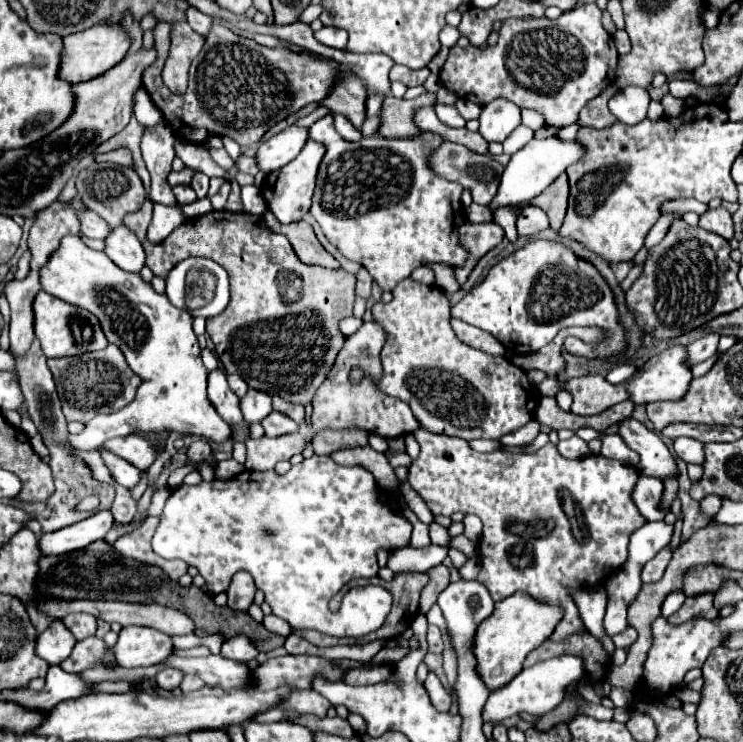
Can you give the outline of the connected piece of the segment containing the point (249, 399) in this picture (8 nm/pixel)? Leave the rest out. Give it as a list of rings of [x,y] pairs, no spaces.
[[[249,389],[247,395],[241,399],[241,411],[245,413],[247,423],[261,423],[273,411],[271,397],[267,393]]]

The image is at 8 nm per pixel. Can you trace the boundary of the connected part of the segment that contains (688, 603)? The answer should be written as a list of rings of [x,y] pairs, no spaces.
[[[703,593],[703,595],[695,595],[695,597],[687,597],[683,607],[673,613],[667,621],[671,625],[679,625],[685,621],[691,621],[695,617],[703,617],[703,619],[715,619],[719,615],[719,611],[713,607],[713,595],[711,593]]]

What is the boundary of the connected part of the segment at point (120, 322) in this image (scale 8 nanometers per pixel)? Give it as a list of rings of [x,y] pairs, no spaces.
[[[77,235],[61,239],[59,249],[41,267],[39,277],[45,293],[93,313],[107,341],[123,351],[133,373],[145,381],[139,385],[133,403],[125,409],[97,415],[85,425],[83,433],[71,435],[75,449],[93,451],[107,439],[133,433],[177,431],[183,435],[203,435],[213,441],[231,437],[229,425],[225,425],[207,399],[207,369],[203,367],[197,335],[191,327],[193,317],[187,309],[173,307],[167,295],[155,293],[141,275],[119,269],[103,251],[87,247]]]

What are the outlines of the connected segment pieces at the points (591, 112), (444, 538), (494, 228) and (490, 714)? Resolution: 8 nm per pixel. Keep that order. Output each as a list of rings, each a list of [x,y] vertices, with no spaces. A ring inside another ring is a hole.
[[[616,84],[609,85],[601,95],[589,101],[589,105],[585,105],[585,109],[579,113],[579,123],[583,127],[595,127],[595,129],[605,129],[617,123],[615,115],[609,111],[608,102],[618,90]]]
[[[429,525],[429,535],[431,535],[431,543],[439,543],[439,545],[445,545],[447,547],[447,543],[449,543],[449,533],[447,533],[447,529],[445,527],[441,527],[441,525]]]
[[[465,223],[461,227],[461,241],[469,249],[469,261],[467,261],[465,267],[455,269],[455,279],[457,279],[459,285],[463,285],[469,279],[469,275],[471,275],[473,267],[477,265],[477,261],[487,251],[497,247],[497,243],[503,237],[505,237],[505,233],[497,223]]]
[[[569,653],[541,661],[533,667],[527,667],[509,685],[505,685],[503,689],[497,689],[489,695],[489,699],[483,707],[483,721],[491,721],[493,725],[497,725],[503,719],[519,715],[519,713],[543,717],[547,711],[551,711],[553,707],[557,707],[563,701],[565,687],[569,687],[571,681],[579,681],[583,673],[585,673],[583,657],[569,655]]]

